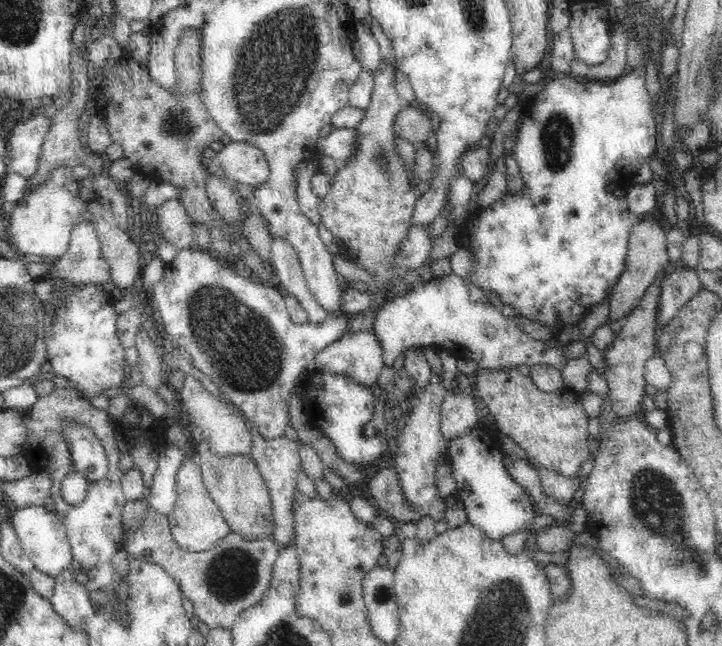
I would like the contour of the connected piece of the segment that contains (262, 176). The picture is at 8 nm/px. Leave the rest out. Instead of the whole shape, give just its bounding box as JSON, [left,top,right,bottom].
[216,142,270,189]

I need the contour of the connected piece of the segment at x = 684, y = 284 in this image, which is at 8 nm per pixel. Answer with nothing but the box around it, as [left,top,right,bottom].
[658,266,702,330]

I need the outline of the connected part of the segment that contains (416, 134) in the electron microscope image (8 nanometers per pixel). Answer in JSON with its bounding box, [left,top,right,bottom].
[394,105,436,146]

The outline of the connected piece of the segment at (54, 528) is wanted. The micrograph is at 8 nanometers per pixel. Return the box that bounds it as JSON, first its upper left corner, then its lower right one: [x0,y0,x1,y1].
[6,506,73,578]

